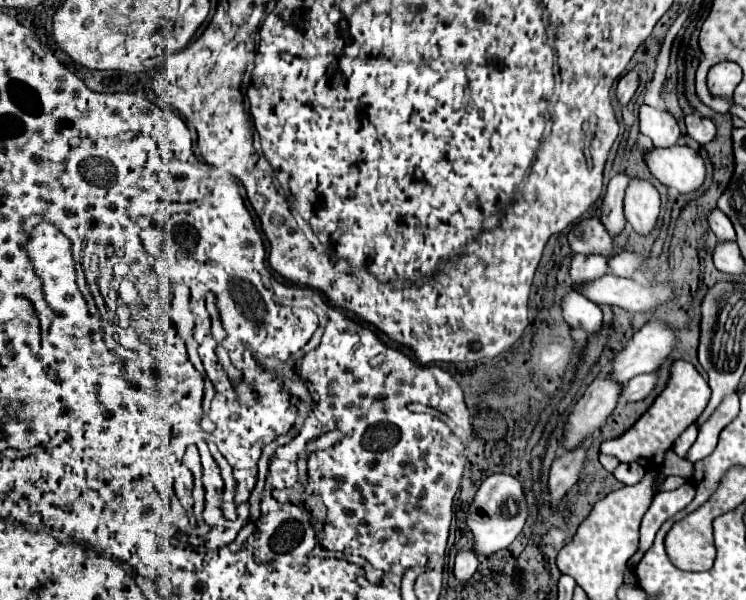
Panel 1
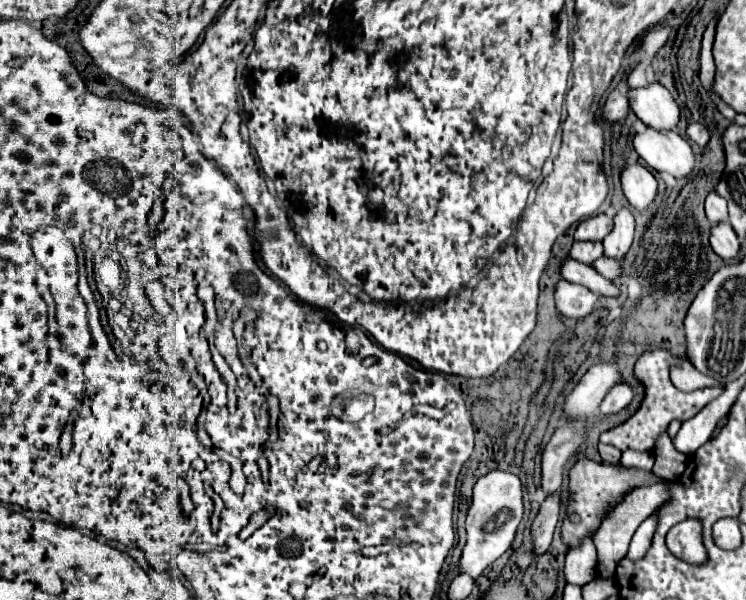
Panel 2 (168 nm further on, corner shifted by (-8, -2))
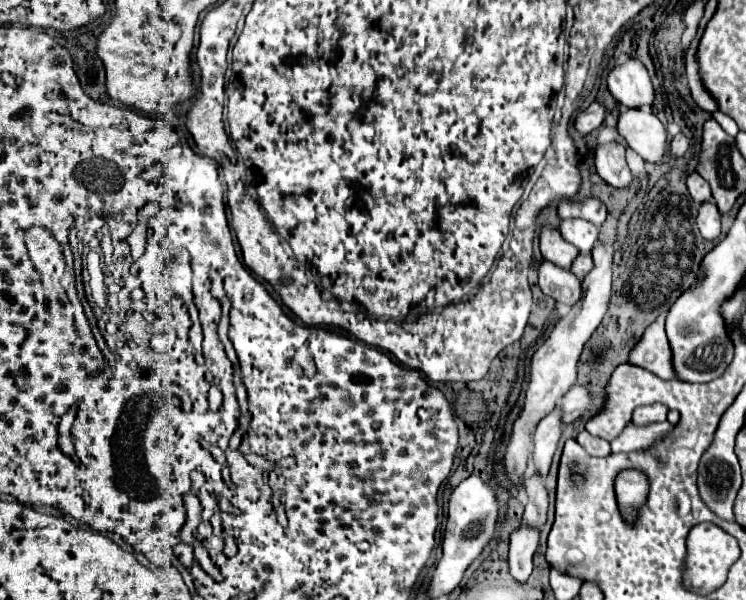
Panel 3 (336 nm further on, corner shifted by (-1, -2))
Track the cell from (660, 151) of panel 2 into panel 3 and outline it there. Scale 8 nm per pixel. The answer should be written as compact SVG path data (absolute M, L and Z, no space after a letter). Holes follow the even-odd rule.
M629 108L617 118L617 132L643 160L659 164L669 152L669 138L651 110Z

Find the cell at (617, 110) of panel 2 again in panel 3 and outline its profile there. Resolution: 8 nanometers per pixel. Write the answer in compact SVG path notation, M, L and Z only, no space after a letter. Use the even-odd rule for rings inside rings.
M593 102L587 110L579 112L579 116L575 118L575 124L573 126L581 134L589 134L591 130L599 128L603 124L603 120L605 120L605 108L601 104Z

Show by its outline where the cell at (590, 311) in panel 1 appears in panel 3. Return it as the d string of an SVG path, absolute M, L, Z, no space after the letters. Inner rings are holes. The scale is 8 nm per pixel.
M545 258L539 264L539 286L555 302L567 306L575 304L581 298L581 280L573 276L573 272L557 268L557 264L551 264Z

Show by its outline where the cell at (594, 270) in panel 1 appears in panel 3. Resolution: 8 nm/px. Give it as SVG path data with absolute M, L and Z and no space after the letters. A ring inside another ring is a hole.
M583 218L561 220L559 230L567 242L579 248L579 252L591 252L597 242L597 234L599 234L599 228L593 222L583 220Z

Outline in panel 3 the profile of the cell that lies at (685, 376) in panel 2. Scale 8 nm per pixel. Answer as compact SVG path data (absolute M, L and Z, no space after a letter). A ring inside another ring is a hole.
M661 314L659 320L655 320L641 336L641 342L633 346L633 352L629 354L629 364L645 368L653 374L657 374L663 380L677 380L671 370L671 354L669 354L669 342L663 330L665 316Z

